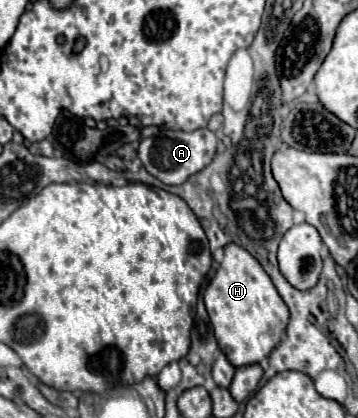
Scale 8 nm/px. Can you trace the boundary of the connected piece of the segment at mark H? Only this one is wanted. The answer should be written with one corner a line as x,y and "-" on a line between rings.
236,244
224,248
224,260
204,292
204,304
216,342
234,368
260,364
268,358
270,352
282,344
282,336
290,322
290,310
276,292
270,276
250,252

